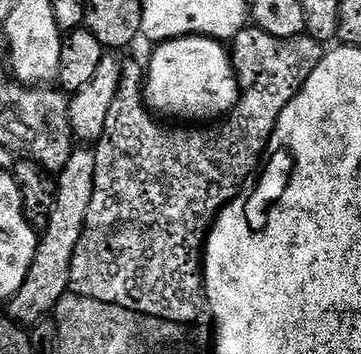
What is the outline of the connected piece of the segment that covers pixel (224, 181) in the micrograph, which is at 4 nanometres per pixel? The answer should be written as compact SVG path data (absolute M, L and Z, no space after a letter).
M248 25L244 27L241 33L237 33L229 50L231 62L235 65L235 73L239 77L239 100L235 108L222 121L216 122L214 125L168 125L166 122L160 121L145 102L145 91L141 86L145 79L144 72L140 68L138 71L137 68L130 67L130 65L124 66L123 76L117 89L117 97L109 109L109 117L105 119L105 133L100 137L97 146L94 148L97 169L95 170L95 184L93 185L93 201L89 201L89 213L85 221L85 229L81 241L77 241L77 253L73 253L73 265L71 266L70 290L74 294L81 297L93 297L93 301L105 301L109 305L121 305L125 309L133 309L142 315L184 325L191 325L191 322L198 317L199 306L202 308L205 303L203 276L201 274L201 252L204 250L211 225L215 222L219 212L242 192L239 190L242 189L243 182L251 174L254 176L260 170L271 146L275 126L285 109L285 105L289 105L289 101L293 101L293 97L303 88L305 81L309 81L309 73L313 73L313 69L317 69L317 65L323 60L325 54L324 44L319 43L306 33L297 36L296 39L278 39L277 37L269 37L269 33L265 33L260 27L254 25Z

